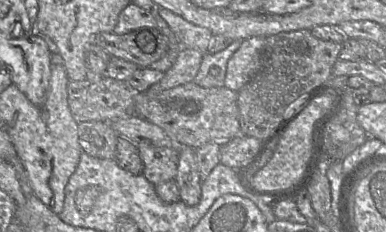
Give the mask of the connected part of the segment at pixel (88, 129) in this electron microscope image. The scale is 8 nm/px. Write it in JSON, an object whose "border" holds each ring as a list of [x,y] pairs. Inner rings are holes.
{"border":[[[87,121],[78,123],[78,138],[82,151],[98,159],[114,159],[118,135],[111,122]]]}

